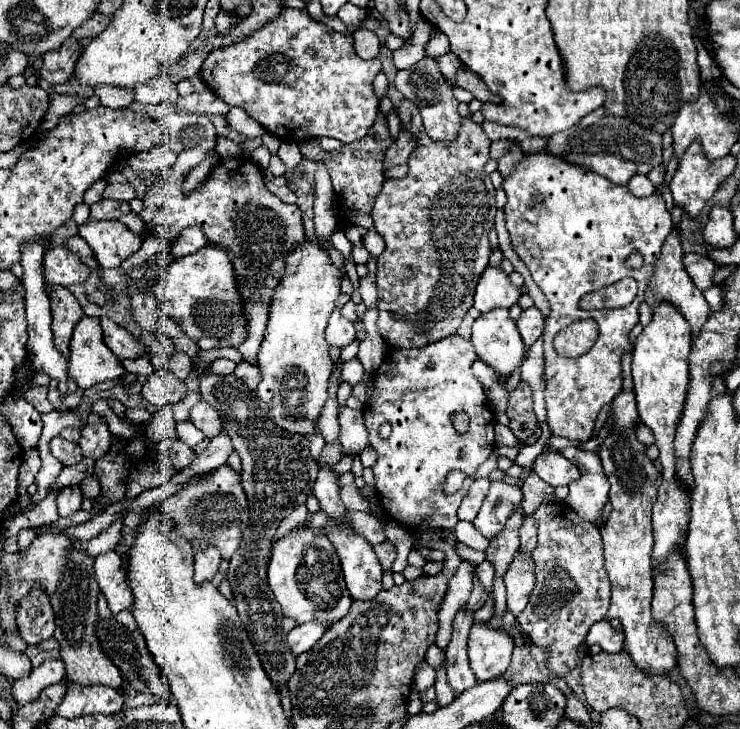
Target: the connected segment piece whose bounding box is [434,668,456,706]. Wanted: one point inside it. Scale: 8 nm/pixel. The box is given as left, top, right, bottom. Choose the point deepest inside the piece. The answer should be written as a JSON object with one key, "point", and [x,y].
{"point":[444,695]}

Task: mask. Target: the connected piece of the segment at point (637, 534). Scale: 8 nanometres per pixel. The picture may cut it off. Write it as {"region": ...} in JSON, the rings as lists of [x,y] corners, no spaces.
{"region":[[[632,392],[618,394],[612,406],[614,426],[610,436],[598,448],[604,472],[612,484],[610,502],[612,512],[600,530],[604,542],[604,566],[612,584],[612,602],[606,612],[606,620],[618,618],[624,632],[624,652],[630,654],[636,668],[648,676],[666,676],[676,668],[676,650],[672,638],[666,638],[664,630],[650,616],[650,602],[654,594],[650,552],[652,552],[652,504],[656,502],[660,472],[652,460],[644,454],[644,444],[636,440],[634,426],[638,422],[636,400]]]}

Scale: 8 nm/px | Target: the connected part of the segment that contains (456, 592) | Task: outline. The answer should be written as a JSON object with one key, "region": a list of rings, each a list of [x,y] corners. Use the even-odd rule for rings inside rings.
{"region":[[[462,560],[462,564],[456,570],[456,574],[450,578],[446,598],[444,598],[444,602],[440,606],[440,612],[438,612],[440,630],[438,630],[438,636],[436,636],[436,644],[442,650],[446,650],[446,646],[450,644],[452,622],[454,622],[456,612],[470,598],[470,592],[472,592],[472,574],[474,574],[474,564],[468,562],[468,560]]]}

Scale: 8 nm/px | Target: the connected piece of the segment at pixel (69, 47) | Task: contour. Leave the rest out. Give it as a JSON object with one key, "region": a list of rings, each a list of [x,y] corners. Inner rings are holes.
{"region":[[[68,38],[60,50],[44,54],[44,66],[40,68],[40,76],[48,84],[64,84],[72,78],[76,62],[82,54],[82,46],[76,38]]]}

